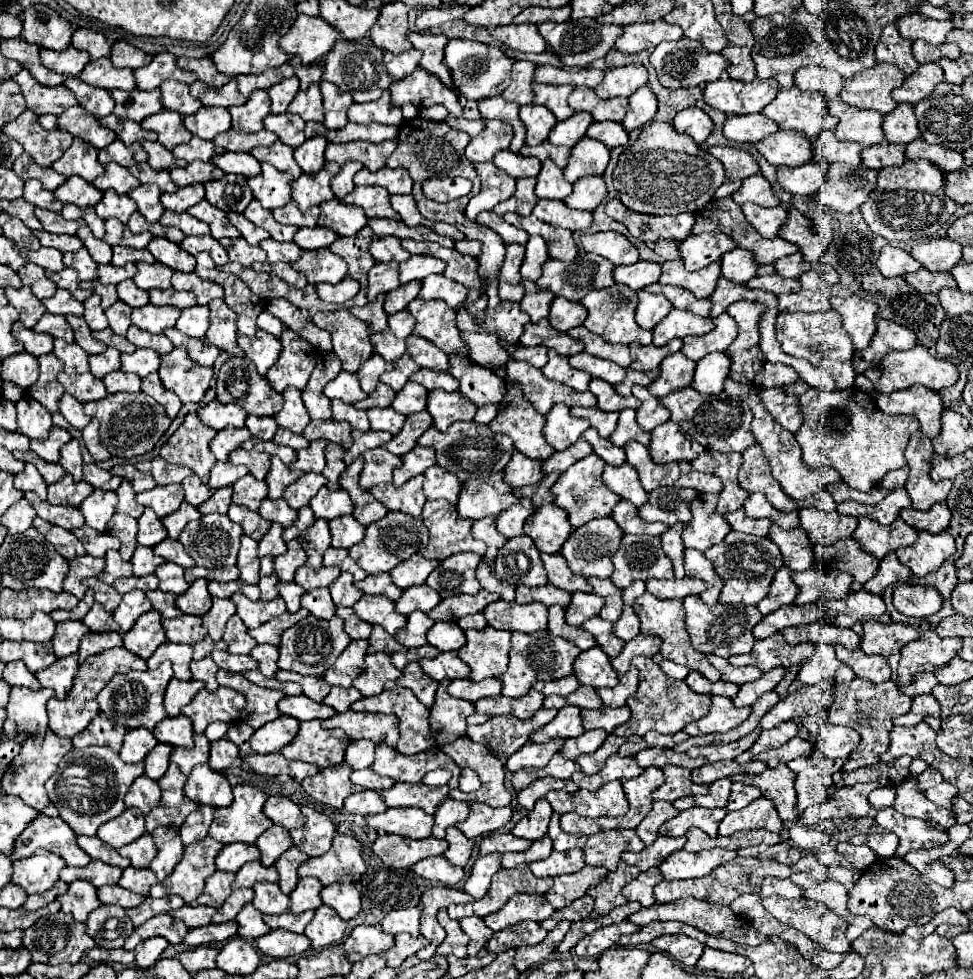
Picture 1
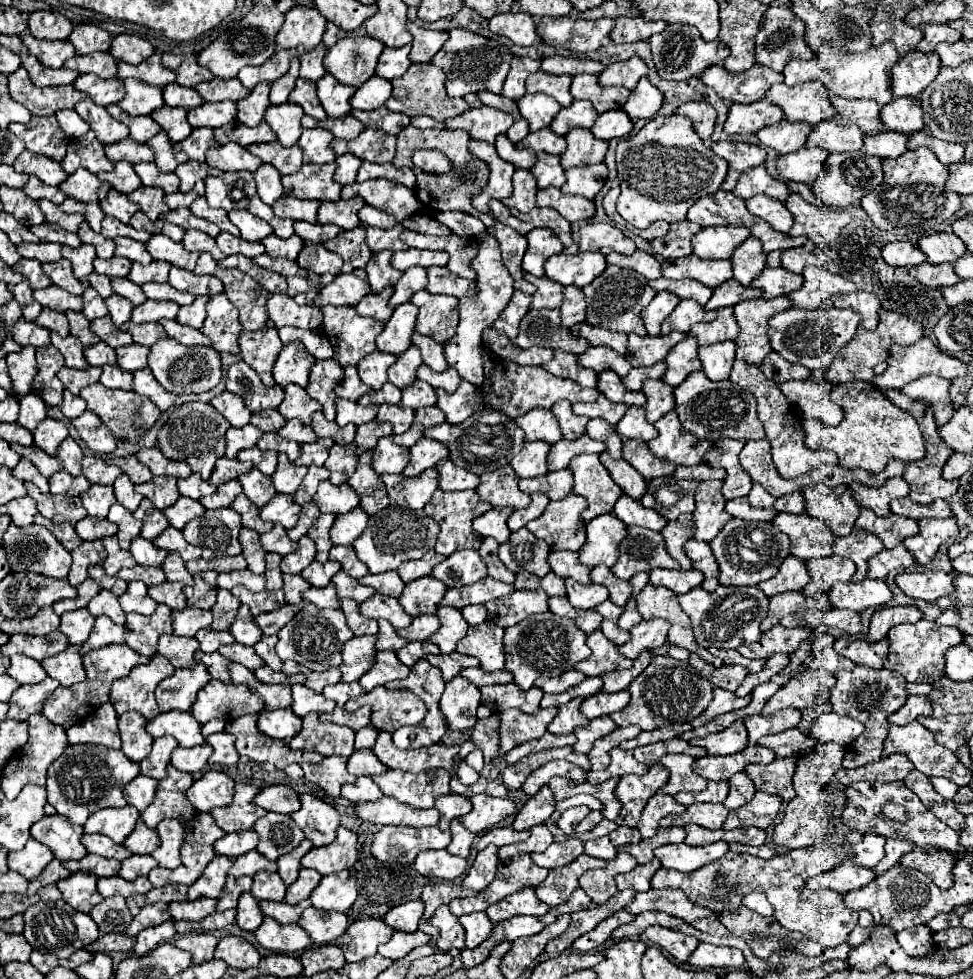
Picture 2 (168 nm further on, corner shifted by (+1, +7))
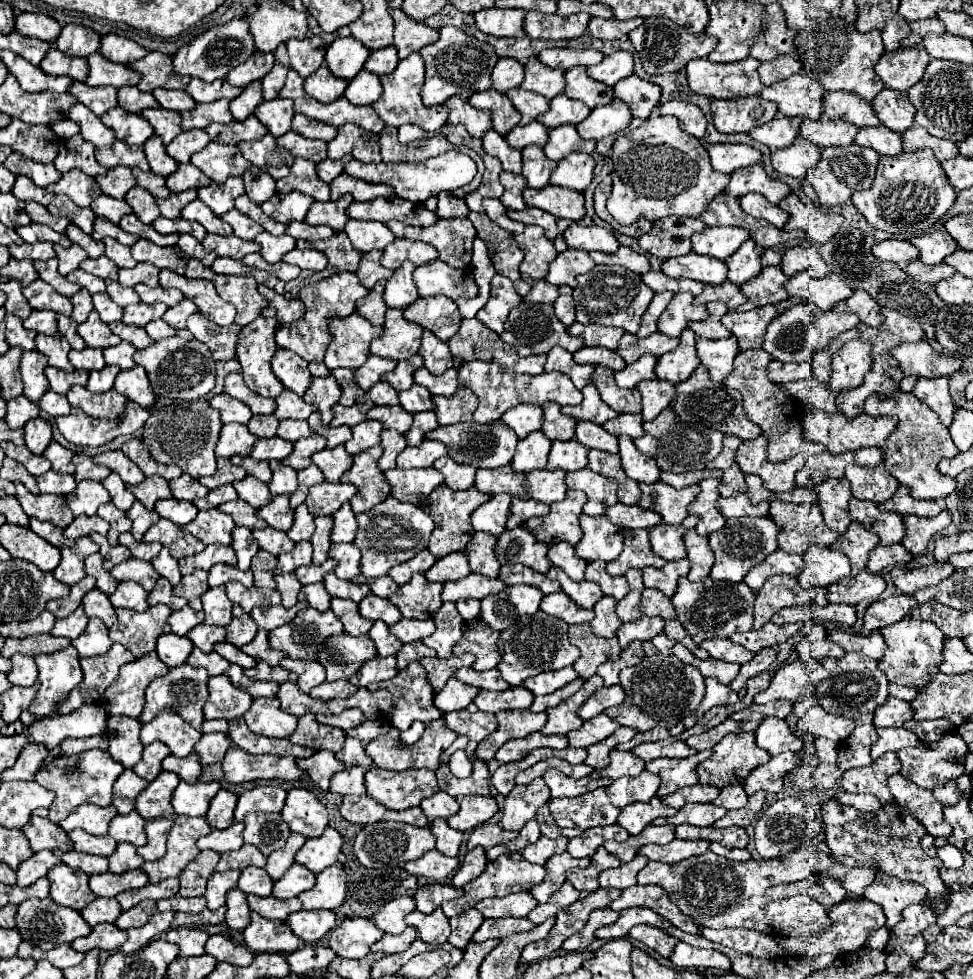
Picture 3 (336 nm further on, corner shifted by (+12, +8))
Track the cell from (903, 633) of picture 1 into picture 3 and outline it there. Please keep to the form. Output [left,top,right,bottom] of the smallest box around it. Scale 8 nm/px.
[864,594,916,632]

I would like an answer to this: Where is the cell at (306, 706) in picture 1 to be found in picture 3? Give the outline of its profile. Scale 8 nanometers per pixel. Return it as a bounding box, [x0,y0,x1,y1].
[276,682,330,716]

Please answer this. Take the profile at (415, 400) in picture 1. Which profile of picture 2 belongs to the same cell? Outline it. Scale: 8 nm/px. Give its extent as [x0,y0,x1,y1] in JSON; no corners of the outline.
[399,381,437,409]

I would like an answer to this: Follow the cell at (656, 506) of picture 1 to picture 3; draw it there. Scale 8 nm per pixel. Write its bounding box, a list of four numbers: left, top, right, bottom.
[638,482,700,524]

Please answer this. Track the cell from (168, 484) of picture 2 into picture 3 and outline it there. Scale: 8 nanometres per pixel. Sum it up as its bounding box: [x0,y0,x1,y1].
[128,476,172,510]

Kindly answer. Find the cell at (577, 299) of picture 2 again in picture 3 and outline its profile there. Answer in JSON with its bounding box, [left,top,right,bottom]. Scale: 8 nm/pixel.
[554,286,574,328]

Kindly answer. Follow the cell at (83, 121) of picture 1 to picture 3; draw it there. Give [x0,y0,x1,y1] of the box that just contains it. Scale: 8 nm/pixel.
[68,102,116,148]

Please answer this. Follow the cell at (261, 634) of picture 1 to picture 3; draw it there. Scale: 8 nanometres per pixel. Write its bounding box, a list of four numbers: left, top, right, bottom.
[250,606,298,630]

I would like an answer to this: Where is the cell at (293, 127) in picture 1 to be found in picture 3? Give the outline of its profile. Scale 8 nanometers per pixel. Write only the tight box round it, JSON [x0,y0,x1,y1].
[254,98,294,138]

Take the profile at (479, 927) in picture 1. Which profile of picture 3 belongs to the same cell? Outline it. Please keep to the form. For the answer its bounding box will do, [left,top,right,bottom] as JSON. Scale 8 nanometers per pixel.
[448,908,484,948]

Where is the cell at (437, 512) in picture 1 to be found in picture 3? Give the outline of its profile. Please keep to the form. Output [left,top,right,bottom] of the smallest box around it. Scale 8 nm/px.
[422,486,490,556]

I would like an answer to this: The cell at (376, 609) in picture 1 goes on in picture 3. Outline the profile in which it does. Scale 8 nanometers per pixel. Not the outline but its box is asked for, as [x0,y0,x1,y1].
[358,594,402,626]

